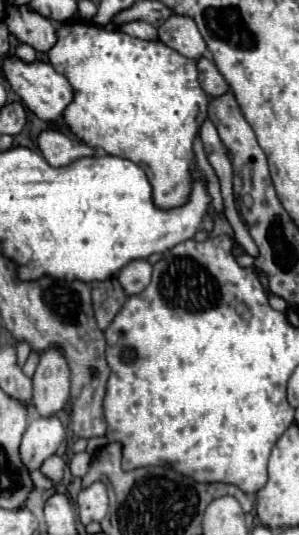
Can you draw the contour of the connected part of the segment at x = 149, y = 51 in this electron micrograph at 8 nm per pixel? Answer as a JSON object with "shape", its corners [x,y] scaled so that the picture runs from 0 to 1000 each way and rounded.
{"shape":[[[214,43],[187,54],[187,80],[161,95],[174,125],[214,140],[247,170],[241,193],[214,204],[214,226],[234,245],[288,271],[334,275],[361,290],[455,301],[508,338],[515,376],[542,391],[602,387],[629,376],[642,350],[642,312],[656,308],[642,267],[669,245],[669,234],[696,219],[696,181],[669,166],[656,110],[609,107],[542,77],[475,77],[388,58],[355,58],[314,43]]]}

